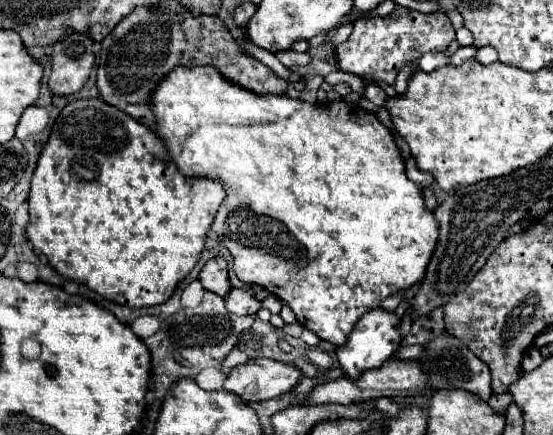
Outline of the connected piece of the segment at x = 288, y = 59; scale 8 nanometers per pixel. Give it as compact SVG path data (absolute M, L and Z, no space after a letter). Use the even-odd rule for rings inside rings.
M278 51L274 53L276 59L280 59L280 63L284 63L286 67L302 67L306 63L310 63L310 55L308 53L296 53L296 51Z

